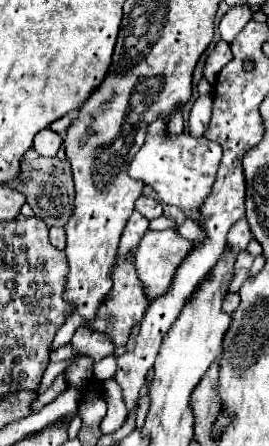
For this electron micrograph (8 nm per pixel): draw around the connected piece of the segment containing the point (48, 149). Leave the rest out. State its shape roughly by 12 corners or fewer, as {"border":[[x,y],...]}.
{"border":[[41,130],[33,144],[37,154],[57,156],[63,138],[53,130]]}

